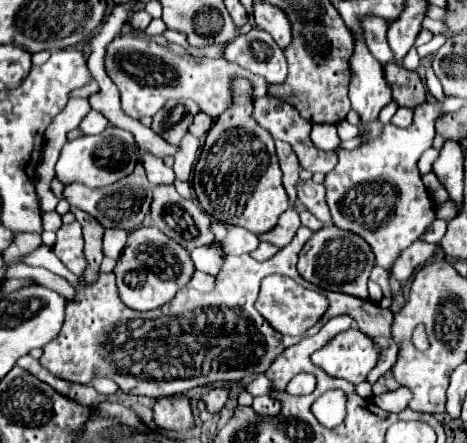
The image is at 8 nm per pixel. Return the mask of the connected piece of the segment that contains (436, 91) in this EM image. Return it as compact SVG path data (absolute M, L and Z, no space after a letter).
M428 55L426 59L422 59L422 63L426 65L426 87L428 87L430 95L436 99L436 105L442 105L446 97L444 97L444 93L442 93L442 85L440 85L440 81L438 81L438 79L434 77L434 73L432 73L432 67L430 67L432 57L434 57L434 55Z

